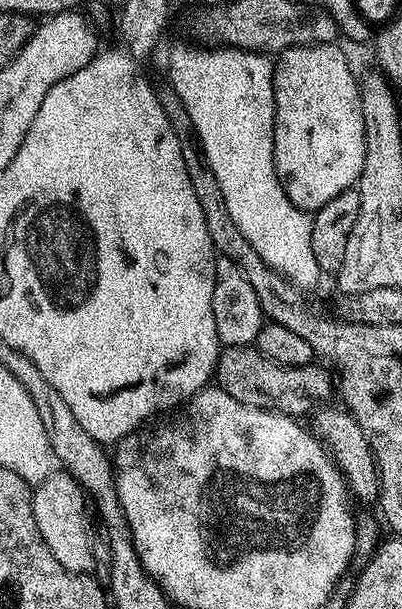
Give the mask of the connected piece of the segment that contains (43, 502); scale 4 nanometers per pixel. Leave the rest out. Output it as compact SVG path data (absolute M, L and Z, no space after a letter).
M66 471L49 474L44 481L34 486L31 495L33 519L37 519L37 527L57 563L61 563L61 567L70 573L91 573L95 568L95 556L91 550L93 532L87 522L87 505L89 509L83 486Z

